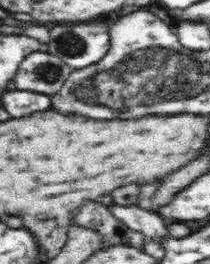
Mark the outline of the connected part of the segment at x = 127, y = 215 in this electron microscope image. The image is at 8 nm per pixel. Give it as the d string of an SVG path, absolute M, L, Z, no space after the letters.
M110 207L111 213L130 229L143 233L148 240L160 242L170 238L166 218L140 207Z

